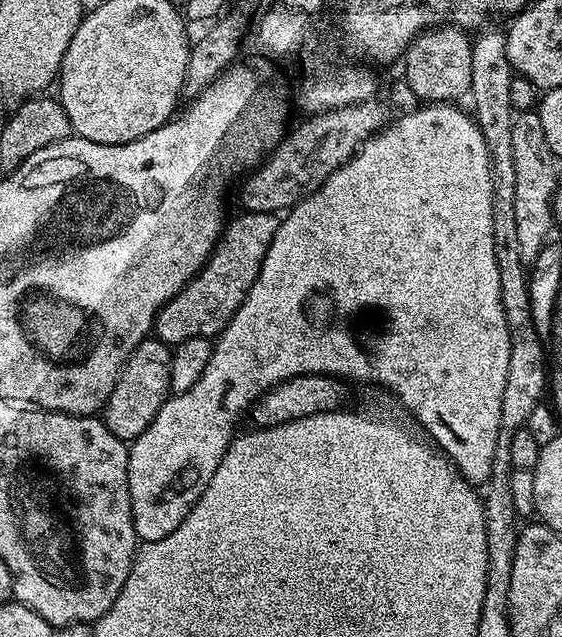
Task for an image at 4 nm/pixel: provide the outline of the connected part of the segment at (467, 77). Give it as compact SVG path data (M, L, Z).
M445 23L426 29L416 36L402 58L404 81L420 103L456 103L472 92L474 75L473 38L459 25Z

